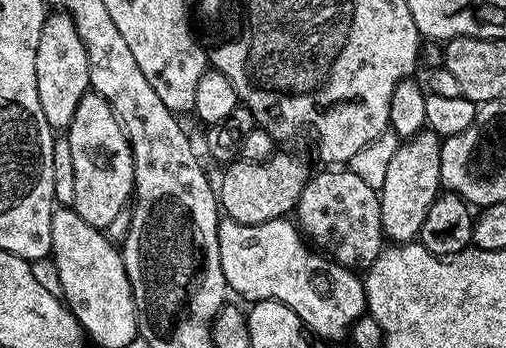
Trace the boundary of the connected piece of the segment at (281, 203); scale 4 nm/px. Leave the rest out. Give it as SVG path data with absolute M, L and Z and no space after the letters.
M273 154L261 163L237 158L226 168L229 169L221 176L221 188L219 184L219 208L237 224L271 224L285 218L281 216L288 212L290 215L296 209L303 186L311 175L307 165L296 164L291 157L279 154Z

